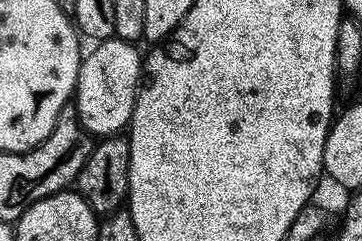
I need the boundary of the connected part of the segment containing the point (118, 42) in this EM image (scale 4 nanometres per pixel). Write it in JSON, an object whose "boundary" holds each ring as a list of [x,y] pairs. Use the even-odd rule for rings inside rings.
{"boundary":[[[112,37],[91,46],[92,50],[83,54],[76,80],[74,104],[76,114],[80,116],[80,126],[93,138],[103,139],[123,134],[132,124],[132,112],[136,106],[137,96],[142,88],[142,53],[136,50],[137,46],[120,37]]]}

